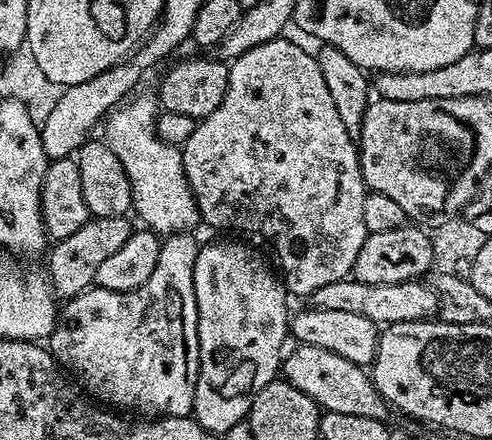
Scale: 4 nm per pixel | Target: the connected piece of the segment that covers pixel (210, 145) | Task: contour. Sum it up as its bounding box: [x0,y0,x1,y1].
[182,35,369,299]

